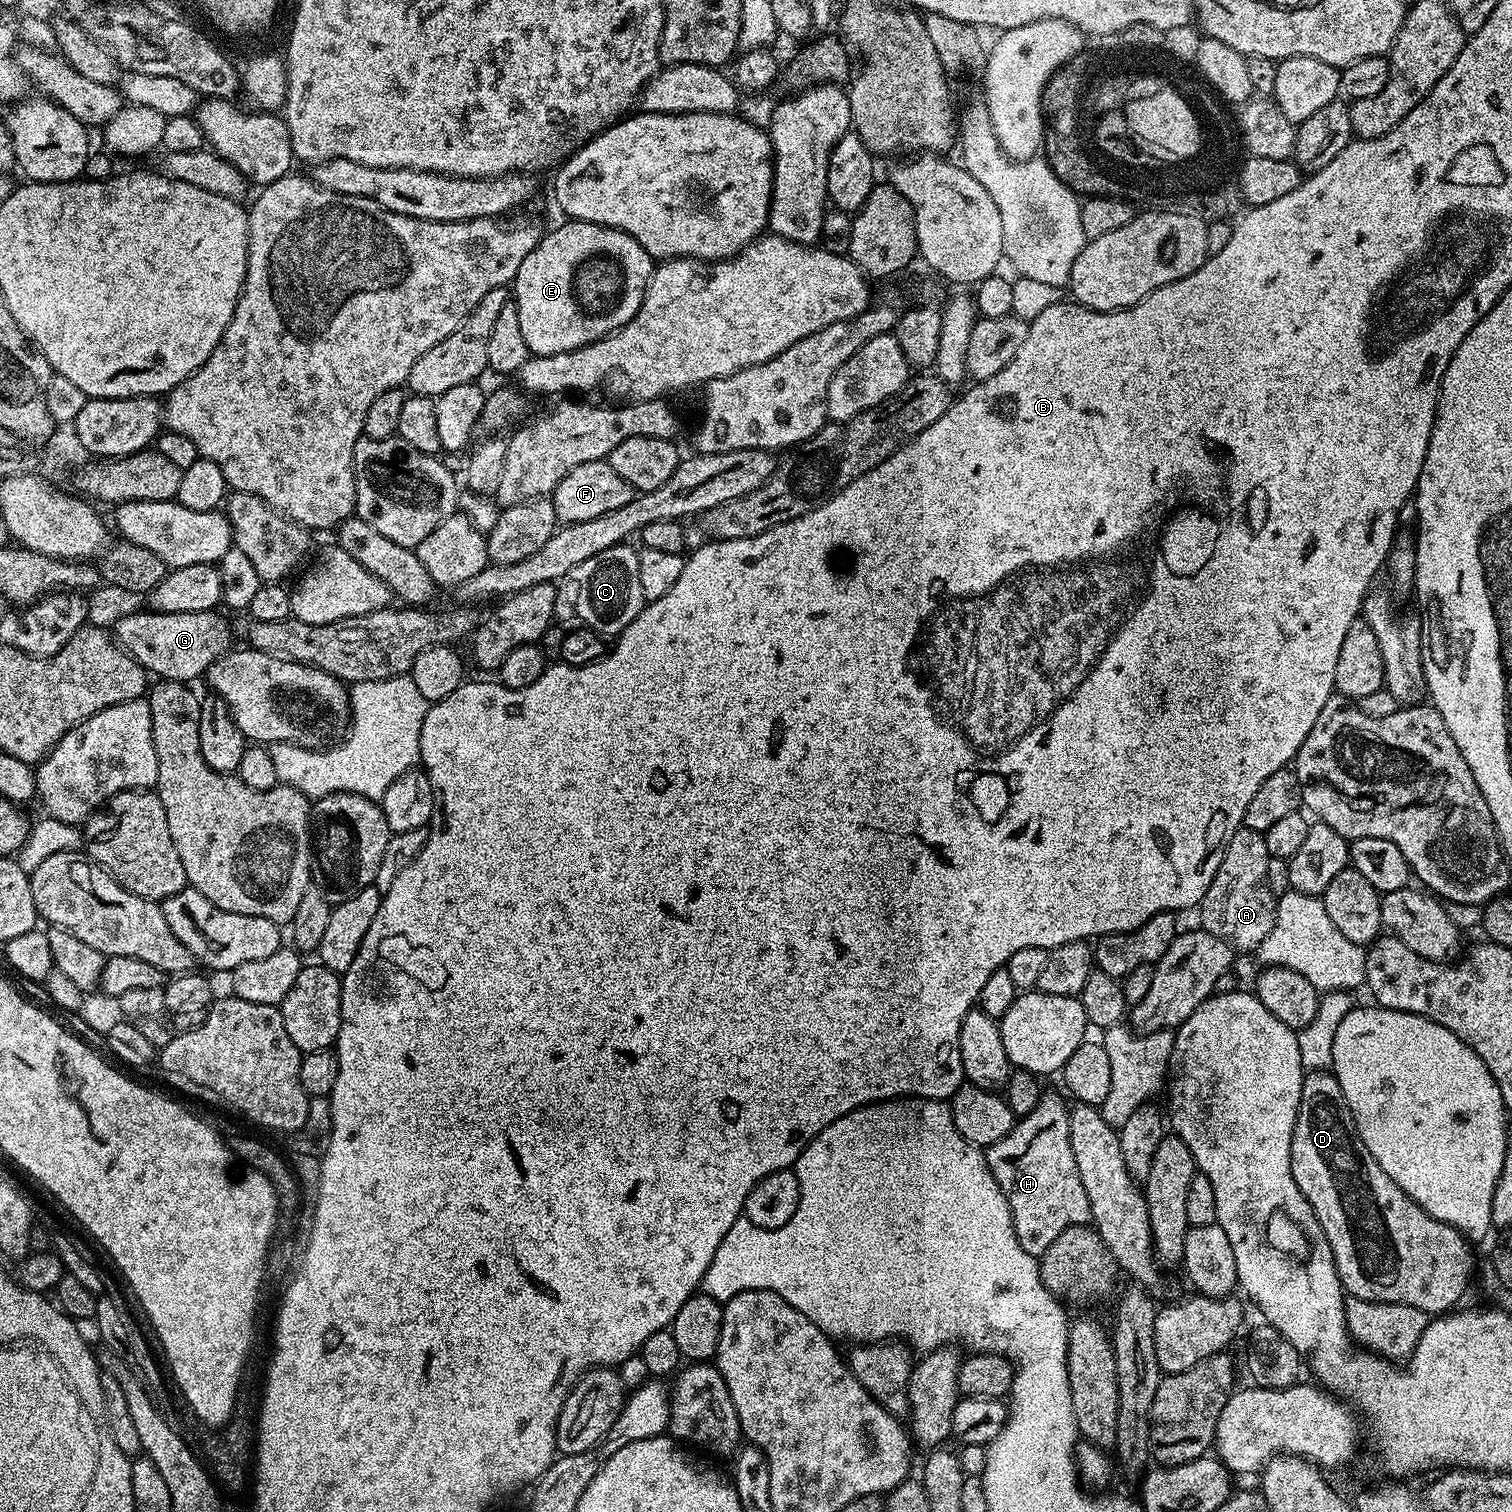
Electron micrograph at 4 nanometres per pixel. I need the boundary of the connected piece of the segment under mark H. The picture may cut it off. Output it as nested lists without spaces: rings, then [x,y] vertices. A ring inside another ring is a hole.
[[[1041,1095],[1038,1106],[1030,1110],[1030,1114],[1019,1117],[1013,1124],[1010,1134],[986,1149],[988,1165],[1002,1186],[1002,1194],[1006,1194],[1006,1202],[1010,1202],[1010,1210],[1014,1218],[1014,1230],[1018,1234],[1018,1242],[1022,1242],[1022,1250],[1026,1254],[1040,1258],[1050,1244],[1067,1227],[1082,1227],[1091,1221],[1090,1201],[1085,1187],[1079,1177],[1078,1165],[1070,1146],[1069,1105],[1064,1105],[1065,1097]]]

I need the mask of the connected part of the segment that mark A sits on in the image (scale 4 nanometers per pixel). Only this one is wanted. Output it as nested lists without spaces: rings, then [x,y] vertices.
[[[1242,826],[1232,835],[1224,851],[1222,866],[1218,866],[1214,882],[1210,882],[1198,905],[1199,927],[1203,931],[1222,938],[1236,950],[1259,949],[1276,921],[1277,897],[1273,896],[1266,882],[1268,858],[1263,832]]]

